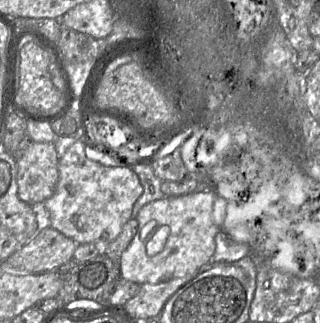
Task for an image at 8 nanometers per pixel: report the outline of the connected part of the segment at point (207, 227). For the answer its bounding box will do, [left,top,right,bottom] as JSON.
[119,191,220,285]

